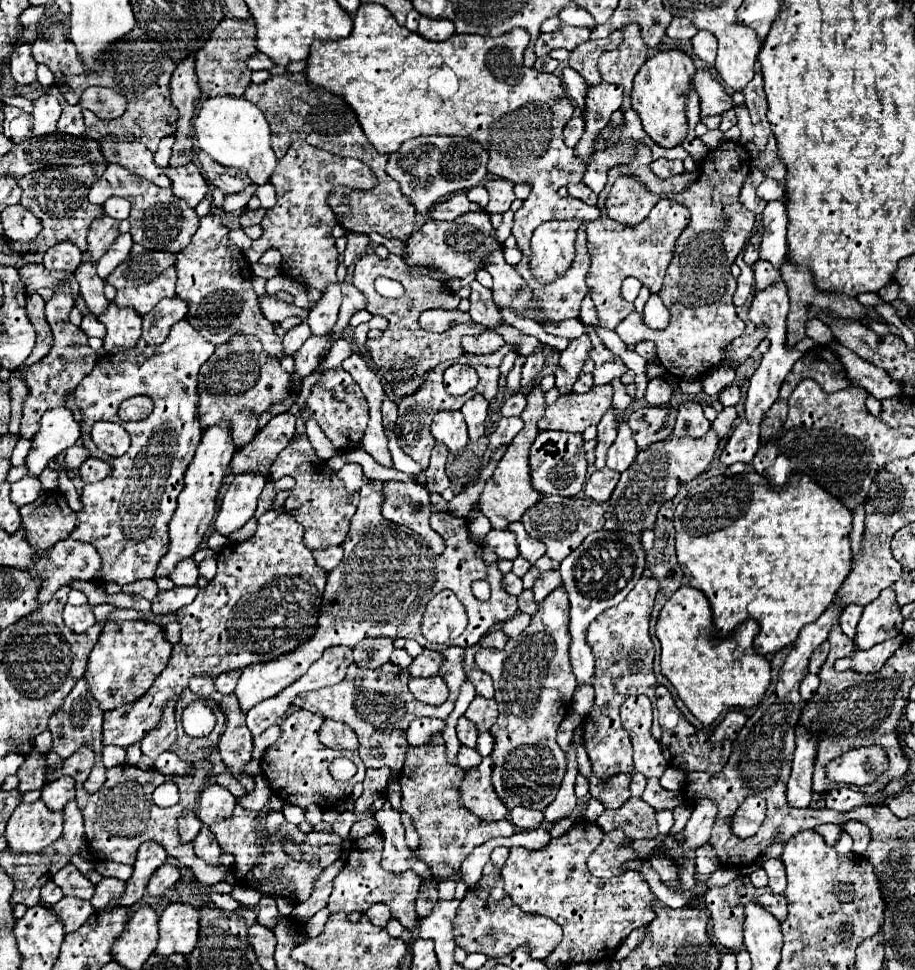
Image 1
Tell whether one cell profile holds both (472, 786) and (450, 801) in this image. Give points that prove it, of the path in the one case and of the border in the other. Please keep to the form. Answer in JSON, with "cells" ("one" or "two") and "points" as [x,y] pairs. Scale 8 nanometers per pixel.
{"cells":"two","points":[[464,772],[464,779],[459,789],[462,806],[465,806],[466,810],[471,811],[471,813],[485,821],[491,822],[509,818]]}

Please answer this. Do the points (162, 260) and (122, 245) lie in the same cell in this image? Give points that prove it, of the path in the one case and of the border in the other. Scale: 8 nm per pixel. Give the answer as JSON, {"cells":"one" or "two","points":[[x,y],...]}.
{"cells":"two","points":[[105,280],[118,266],[120,266],[122,262],[124,262],[126,258],[128,258],[129,253],[132,251],[132,248],[134,247],[134,244]]}

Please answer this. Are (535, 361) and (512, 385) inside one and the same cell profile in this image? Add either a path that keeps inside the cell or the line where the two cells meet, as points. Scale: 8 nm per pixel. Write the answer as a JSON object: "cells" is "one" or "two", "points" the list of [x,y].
{"cells":"two","points":[[522,387],[522,368],[524,367],[526,358]]}

